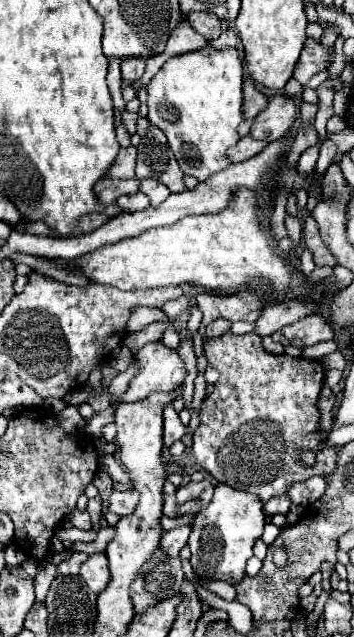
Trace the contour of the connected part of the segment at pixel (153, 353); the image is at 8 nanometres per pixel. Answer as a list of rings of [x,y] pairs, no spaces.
[[[163,342],[145,344],[145,348],[137,352],[137,364],[139,372],[121,398],[123,402],[143,400],[151,392],[173,392],[187,376],[183,358]]]

